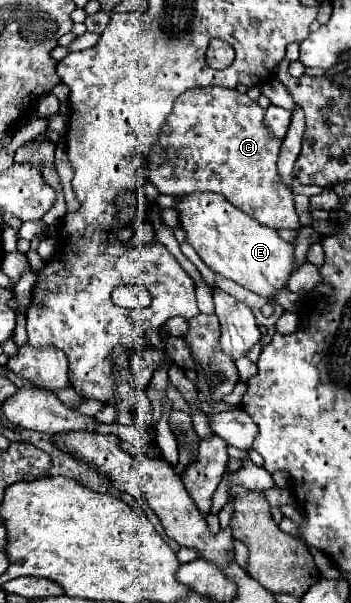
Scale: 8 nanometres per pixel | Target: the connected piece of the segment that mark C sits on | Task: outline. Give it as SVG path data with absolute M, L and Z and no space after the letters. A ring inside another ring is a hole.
M221 86L183 92L169 114L157 144L145 154L147 178L161 194L217 192L259 224L299 230L295 200L277 172L281 140L263 124L265 110L247 94Z

